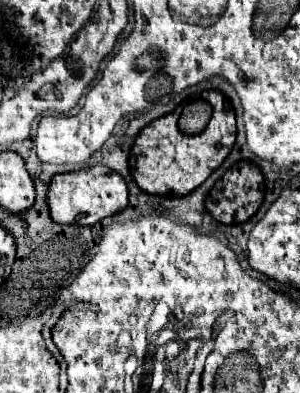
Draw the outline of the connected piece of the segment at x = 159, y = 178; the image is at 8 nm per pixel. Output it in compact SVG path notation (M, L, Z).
M208 89L204 91L204 99L212 105L214 113L208 127L202 133L198 135L182 133L178 127L180 117L178 109L160 119L154 119L138 133L130 153L130 167L134 181L142 191L156 195L168 195L170 191L174 195L186 195L198 185L202 185L210 177L210 173L218 169L222 161L228 157L236 141L236 115L230 107L230 101L220 91Z

